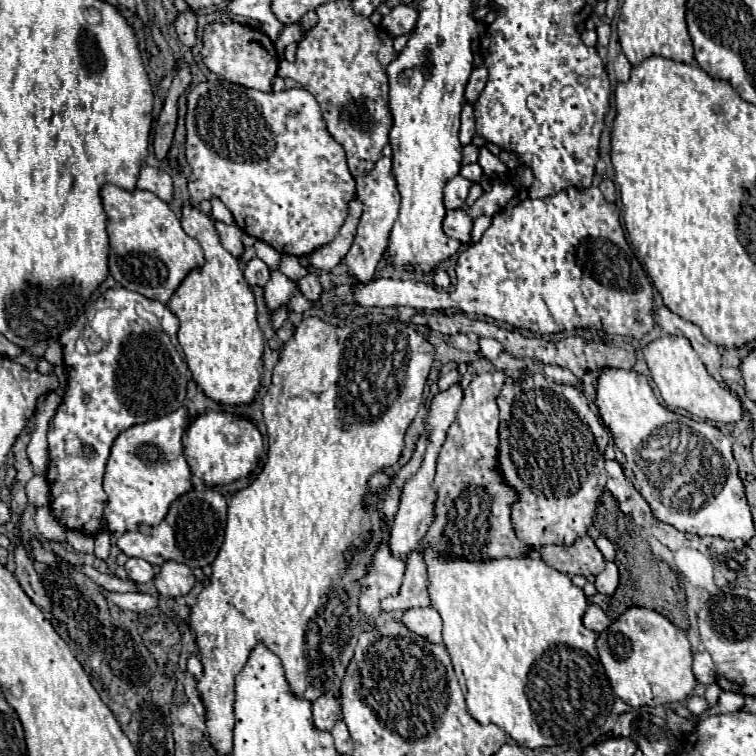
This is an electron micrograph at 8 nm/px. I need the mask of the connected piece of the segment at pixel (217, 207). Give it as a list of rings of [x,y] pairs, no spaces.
[[[211,198],[211,206],[213,206],[213,212],[211,216],[225,222],[225,224],[231,224],[233,222],[233,214],[225,208],[225,204],[219,200],[219,198]]]

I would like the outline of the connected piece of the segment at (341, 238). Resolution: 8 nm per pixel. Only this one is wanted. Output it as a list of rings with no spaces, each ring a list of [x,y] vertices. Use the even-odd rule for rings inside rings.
[[[353,198],[349,202],[345,224],[339,228],[339,232],[331,244],[327,244],[327,246],[323,246],[307,256],[309,268],[319,268],[319,270],[329,272],[343,260],[343,256],[347,254],[347,250],[351,248],[351,242],[355,238],[355,230],[357,230],[359,218],[361,218],[361,206],[363,204],[359,198]]]

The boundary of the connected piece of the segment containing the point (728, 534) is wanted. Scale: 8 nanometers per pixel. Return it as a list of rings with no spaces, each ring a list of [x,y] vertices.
[[[603,370],[597,384],[597,408],[617,448],[629,460],[641,486],[641,496],[649,502],[655,518],[697,536],[719,536],[743,542],[749,542],[755,536],[755,524],[745,498],[745,486],[737,474],[731,440],[719,428],[663,408],[649,386],[649,380],[635,370]]]

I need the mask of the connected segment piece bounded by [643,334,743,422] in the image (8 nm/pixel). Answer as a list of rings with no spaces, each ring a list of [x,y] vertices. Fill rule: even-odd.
[[[663,334],[643,348],[643,356],[651,378],[657,384],[661,398],[669,408],[683,408],[693,416],[699,416],[701,420],[737,422],[743,418],[741,402],[733,398],[727,388],[721,388],[719,382],[715,382],[715,378],[705,370],[701,358],[697,356],[687,338]]]

